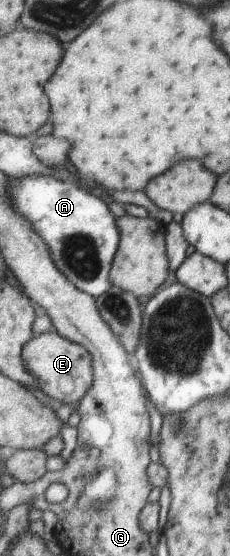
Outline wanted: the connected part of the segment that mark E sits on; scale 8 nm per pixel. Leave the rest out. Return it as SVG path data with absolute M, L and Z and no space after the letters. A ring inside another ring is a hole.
M56 329L36 335L23 349L23 359L29 370L40 378L41 389L51 398L62 403L82 402L83 397L90 391L94 383L95 371L93 370L91 353L86 346L66 339Z

